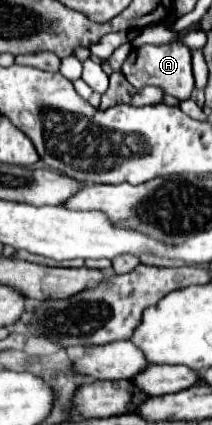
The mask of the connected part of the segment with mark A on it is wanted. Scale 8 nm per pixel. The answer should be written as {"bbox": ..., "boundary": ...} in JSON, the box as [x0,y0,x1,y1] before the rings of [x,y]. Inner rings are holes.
{"bbox":[122,41,194,101],"boundary":[[[176,41],[166,43],[166,45],[142,45],[142,47],[136,47],[130,51],[130,55],[126,57],[126,61],[122,65],[122,73],[128,79],[128,83],[134,85],[136,89],[146,87],[146,85],[156,85],[164,93],[182,101],[182,99],[188,99],[194,91],[190,59],[192,59],[190,47],[176,43]]]}

